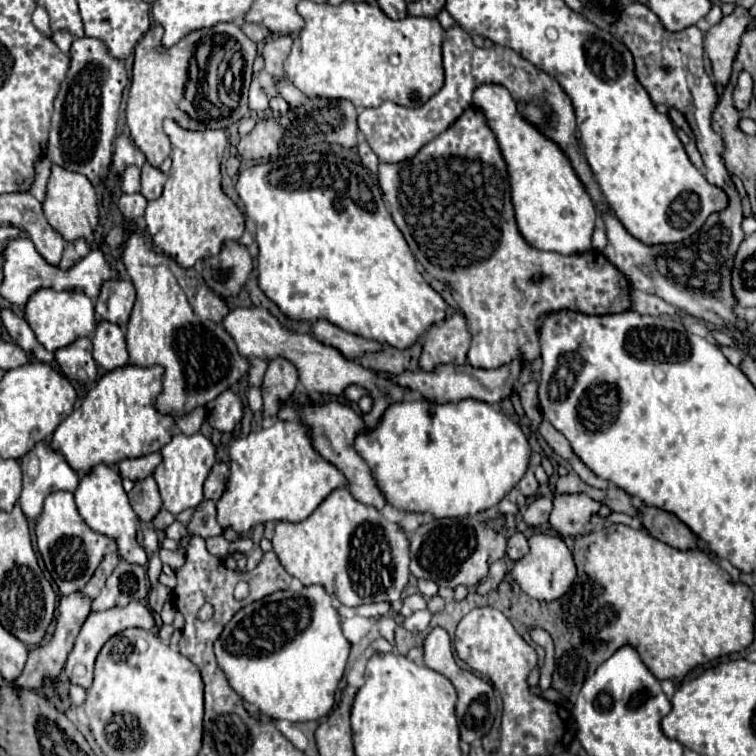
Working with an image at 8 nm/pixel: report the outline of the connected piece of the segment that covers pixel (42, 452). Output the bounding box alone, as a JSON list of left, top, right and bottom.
[19,443,79,519]

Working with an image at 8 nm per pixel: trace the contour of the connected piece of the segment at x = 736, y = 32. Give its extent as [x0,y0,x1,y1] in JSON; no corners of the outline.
[704,5,749,85]

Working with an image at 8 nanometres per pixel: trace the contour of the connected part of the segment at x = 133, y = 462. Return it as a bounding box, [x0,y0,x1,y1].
[119,453,161,483]

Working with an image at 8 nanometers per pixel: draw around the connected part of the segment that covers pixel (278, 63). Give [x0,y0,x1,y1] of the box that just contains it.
[263,37,291,79]

